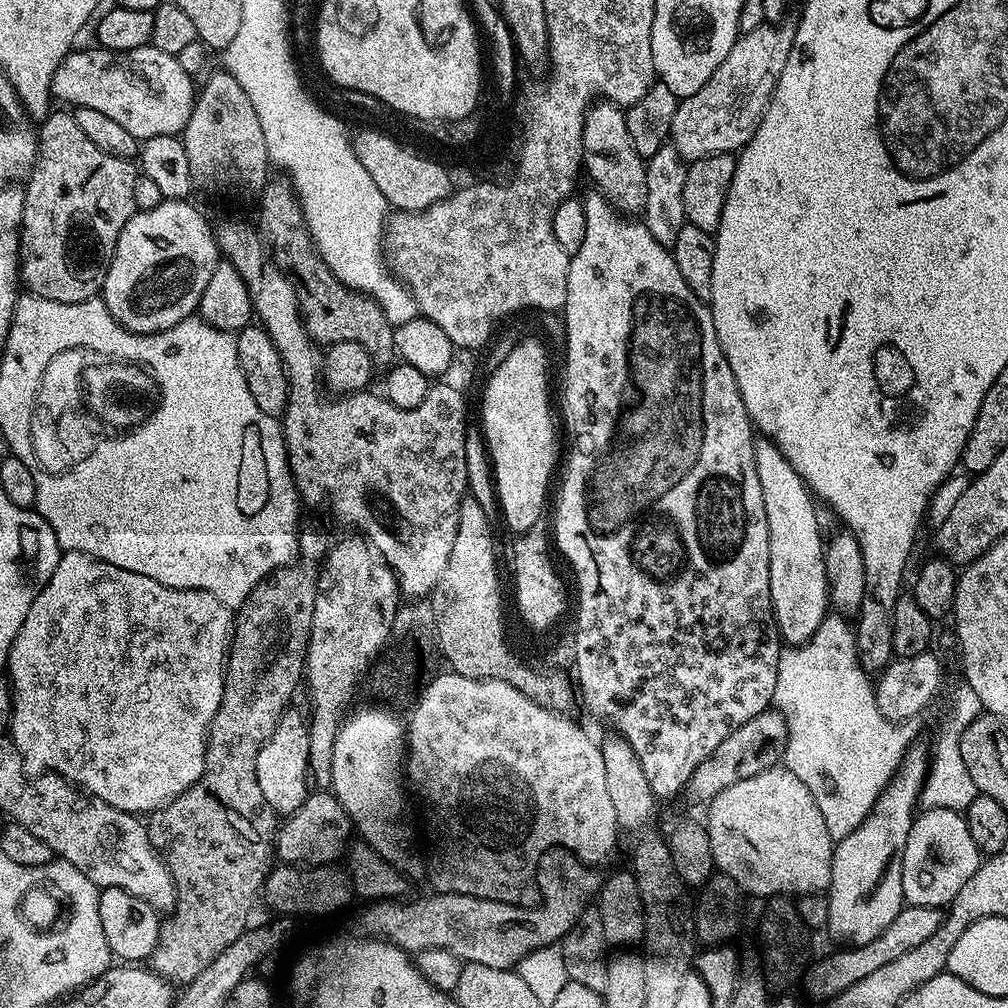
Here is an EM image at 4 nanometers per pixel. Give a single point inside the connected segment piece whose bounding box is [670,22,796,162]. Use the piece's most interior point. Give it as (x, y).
(721, 117)

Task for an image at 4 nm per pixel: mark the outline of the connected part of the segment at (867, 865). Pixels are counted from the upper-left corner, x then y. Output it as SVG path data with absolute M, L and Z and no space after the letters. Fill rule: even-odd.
M919 746L909 748L908 753L904 756L904 761L900 763L900 769L892 775L892 781L882 790L882 794L878 798L878 802L872 808L872 813L867 816L862 822L862 826L858 826L858 830L854 830L846 838L835 841L832 850L832 877L826 889L828 897L828 926L827 931L833 932L838 939L841 940L841 945L855 946L858 944L865 944L866 942L874 942L874 938L878 938L878 934L882 934L886 930L886 926L890 926L890 922L894 922L894 914L898 914L900 909L905 907L906 901L904 898L904 891L902 890L902 870L903 870L903 854L906 850L907 836L910 834L912 823L914 821L914 813L917 811L918 801L920 799L920 792L924 788L924 782L928 778L928 769L930 767L930 756L927 751L924 752Z

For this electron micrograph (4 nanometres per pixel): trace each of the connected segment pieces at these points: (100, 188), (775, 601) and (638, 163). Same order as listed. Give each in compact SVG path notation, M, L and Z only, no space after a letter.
M49 111L48 115L39 121L36 163L33 164L31 173L27 177L26 183L28 185L23 185L22 188L24 193L24 209L22 210L22 218L20 219L21 225L18 229L20 233L20 279L23 287L33 296L41 296L54 302L73 304L74 302L91 300L103 289L104 279L108 273L112 255L118 246L118 238L122 234L126 222L132 217L132 213L137 211L136 203L134 202L134 182L138 175L138 168L131 160L114 158L114 154L106 154L106 150L98 150L98 146L94 146L94 142L90 142L90 138L86 138L86 133L80 129L75 115L71 111L56 111Z
M757 439L754 462L758 482L762 485L762 502L766 505L766 522L770 530L770 598L776 626L785 645L805 644L830 612L824 561L826 540L820 537L817 505L804 479L793 470L782 450L778 450L771 440Z
M596 102L584 116L583 171L593 180L595 191L601 192L609 204L621 214L640 214L646 206L645 157L634 150L630 130L626 130L625 109L618 104Z

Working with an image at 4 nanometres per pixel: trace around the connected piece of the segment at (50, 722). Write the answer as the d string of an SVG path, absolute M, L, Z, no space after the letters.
M64 552L61 555L58 566L46 582L46 586L34 598L30 606L30 614L26 614L26 622L18 630L14 642L10 646L8 655L8 666L6 669L6 679L12 690L12 719L10 721L10 739L14 747L24 756L24 762L32 772L56 772L62 778L66 778L71 784L83 790L87 795L102 798L102 802L110 802L118 810L126 810L133 814L151 814L164 804L169 804L178 794L182 794L194 782L200 780L200 775L204 772L206 762L206 746L208 745L208 727L218 712L218 706L222 702L222 690L224 689L224 670L228 663L228 647L232 644L232 626L234 623L233 609L228 608L214 594L210 594L201 588L191 588L190 590L178 590L170 586L162 586L162 582L154 582L154 578L146 578L146 574L134 574L134 570L122 570L122 566L110 566L110 562L102 562L98 558L86 555L85 552Z

